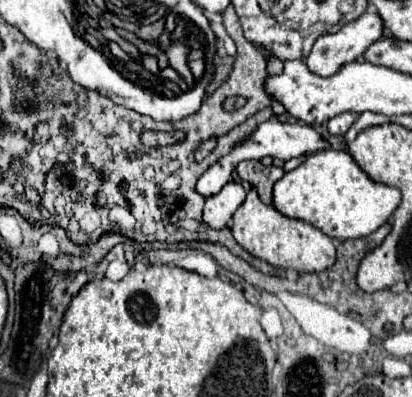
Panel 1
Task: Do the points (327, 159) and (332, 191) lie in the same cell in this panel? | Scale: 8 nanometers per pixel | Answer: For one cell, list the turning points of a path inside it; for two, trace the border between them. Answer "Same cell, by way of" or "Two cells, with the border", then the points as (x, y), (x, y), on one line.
Same cell, by way of (326, 175)

